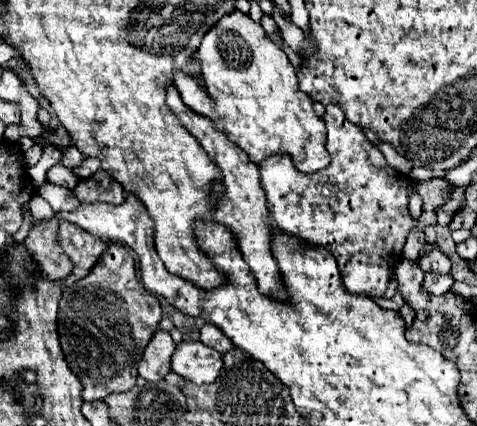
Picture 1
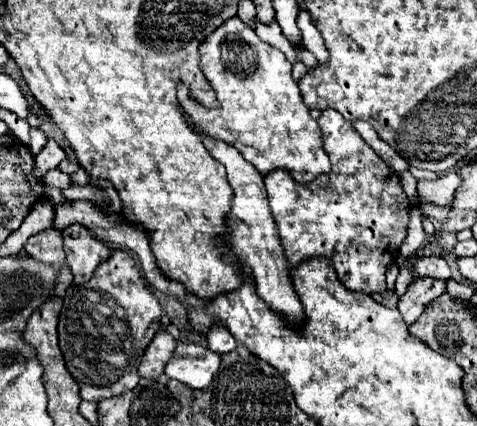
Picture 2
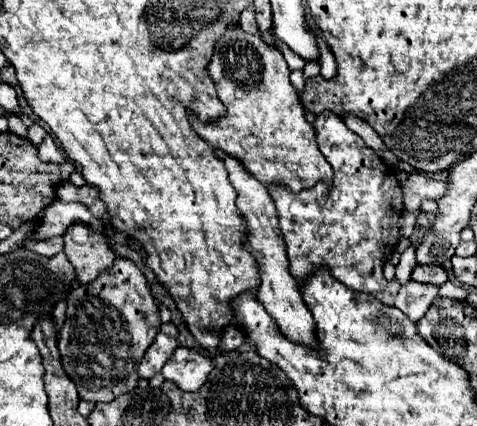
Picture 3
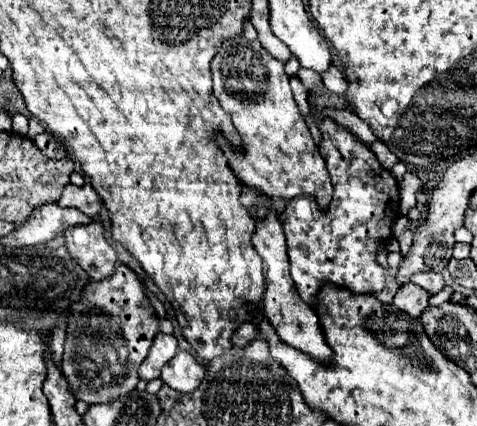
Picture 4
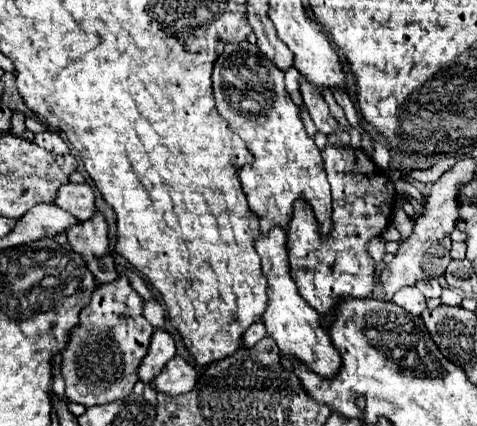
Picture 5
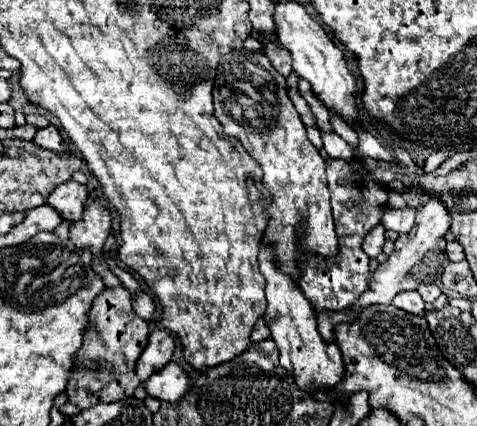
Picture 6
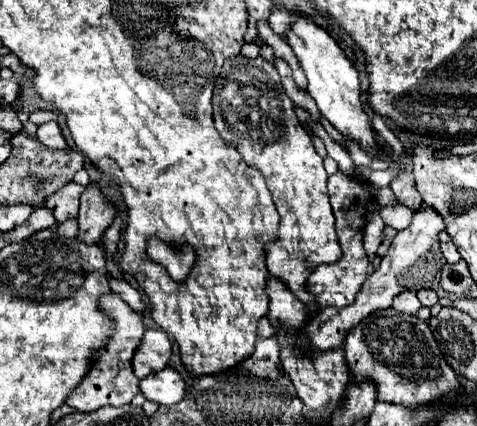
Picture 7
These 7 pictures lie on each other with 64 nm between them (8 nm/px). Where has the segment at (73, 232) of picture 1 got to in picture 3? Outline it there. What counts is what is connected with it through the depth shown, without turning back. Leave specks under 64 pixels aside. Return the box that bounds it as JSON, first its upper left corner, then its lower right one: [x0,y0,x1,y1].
[64,232,116,284]

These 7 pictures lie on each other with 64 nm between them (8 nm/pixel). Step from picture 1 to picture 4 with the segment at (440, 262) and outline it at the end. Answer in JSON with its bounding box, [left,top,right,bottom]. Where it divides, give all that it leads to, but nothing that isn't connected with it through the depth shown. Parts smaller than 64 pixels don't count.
[410,268,444,294]

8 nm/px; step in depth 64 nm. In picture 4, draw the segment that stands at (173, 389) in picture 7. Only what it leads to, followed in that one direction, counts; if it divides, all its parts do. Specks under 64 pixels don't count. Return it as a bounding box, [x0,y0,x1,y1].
[162,350,204,392]

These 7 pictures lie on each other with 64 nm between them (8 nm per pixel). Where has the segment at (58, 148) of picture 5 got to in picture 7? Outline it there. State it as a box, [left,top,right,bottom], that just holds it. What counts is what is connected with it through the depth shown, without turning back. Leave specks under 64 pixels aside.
[36,122,66,148]

